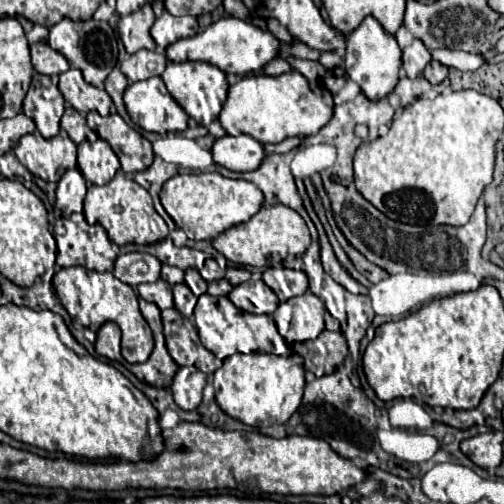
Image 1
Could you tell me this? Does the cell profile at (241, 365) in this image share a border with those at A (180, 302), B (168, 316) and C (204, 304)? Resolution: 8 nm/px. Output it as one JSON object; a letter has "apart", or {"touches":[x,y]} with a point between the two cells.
{"A":"apart","B":{"touches":[217,368]},"C":{"touches":[258,351]}}

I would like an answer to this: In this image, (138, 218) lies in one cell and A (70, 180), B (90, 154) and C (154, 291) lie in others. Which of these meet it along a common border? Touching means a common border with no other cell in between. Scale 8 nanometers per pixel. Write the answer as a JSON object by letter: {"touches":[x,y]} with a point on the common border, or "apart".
{"A":{"touches":[84,198]},"B":{"touches":[107,182]},"C":"apart"}

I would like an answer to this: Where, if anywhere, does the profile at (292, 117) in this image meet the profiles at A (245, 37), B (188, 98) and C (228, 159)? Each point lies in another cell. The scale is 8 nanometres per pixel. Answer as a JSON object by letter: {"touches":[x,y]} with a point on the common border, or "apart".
{"A":{"touches":[253,74]},"B":{"touches":[223,102]},"C":{"touches":[249,135]}}

